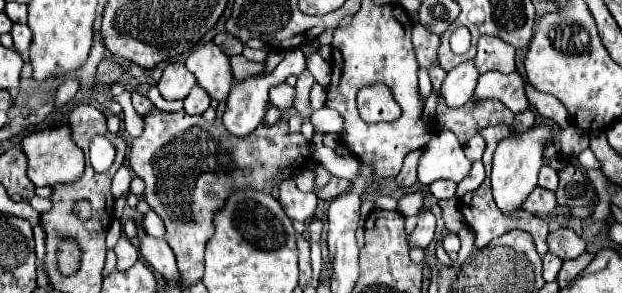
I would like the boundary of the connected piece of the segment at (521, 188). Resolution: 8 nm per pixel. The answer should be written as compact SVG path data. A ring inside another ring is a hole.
M533 124L529 130L525 130L521 134L503 138L495 148L493 172L491 172L493 198L495 198L495 204L499 206L499 210L509 214L509 212L521 208L525 198L537 186L537 174L539 174L539 168L543 164L541 154L547 146L555 146L557 152L561 152L561 156L567 162L575 162L577 156L587 148L587 142L589 142L587 132L583 132L581 128L575 128L575 124L571 124L567 128L549 126L549 124Z

